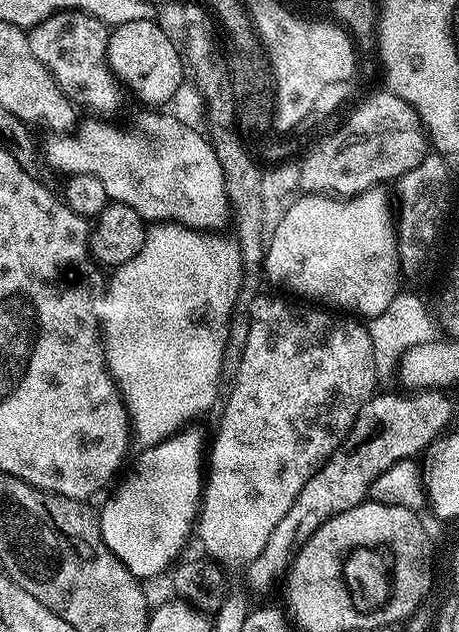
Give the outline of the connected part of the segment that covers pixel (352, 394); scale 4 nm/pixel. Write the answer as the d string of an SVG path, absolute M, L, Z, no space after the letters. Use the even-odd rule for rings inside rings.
M261 293L254 298L254 303L250 307L246 322L248 336L244 339L244 351L239 352L238 377L232 394L227 396L224 404L222 421L215 428L216 440L213 443L211 440L210 443L212 472L209 475L207 472L206 482L202 487L202 506L199 508L198 522L194 527L195 534L197 536L200 534L201 545L208 550L205 551L207 558L219 563L225 569L231 569L231 567L247 568L248 564L254 561L254 557L258 557L258 553L262 553L262 549L266 549L266 541L270 541L270 533L274 533L278 521L282 521L282 517L286 517L286 513L290 513L290 505L294 505L298 493L302 493L302 485L306 485L306 481L310 481L312 474L336 452L340 442L348 436L348 430L354 425L358 413L366 406L368 400L377 390L378 374L374 349L371 347L367 326L359 318L349 317L347 314L337 313L335 310L325 309L320 305L308 306L312 307L303 307L300 303L291 303L290 300L283 299L280 295Z

